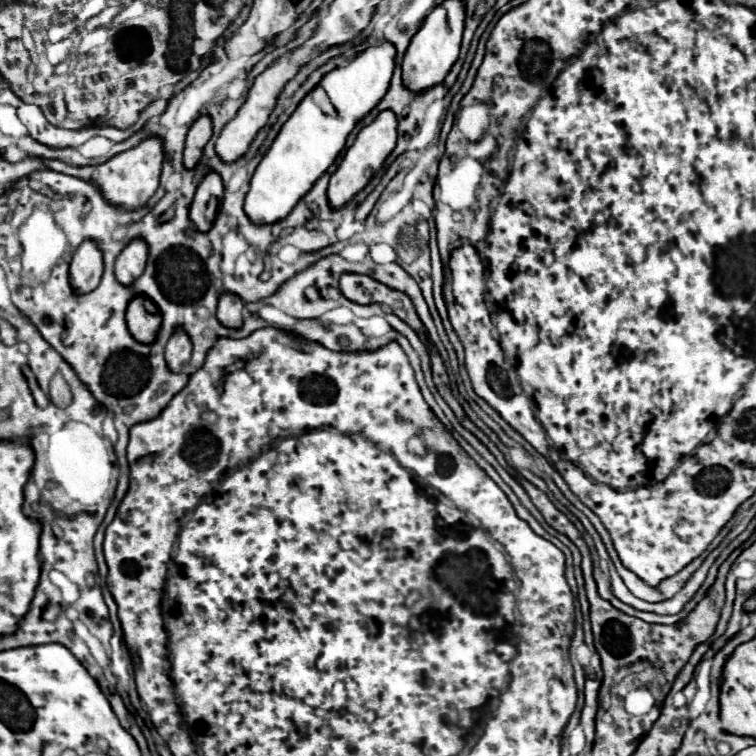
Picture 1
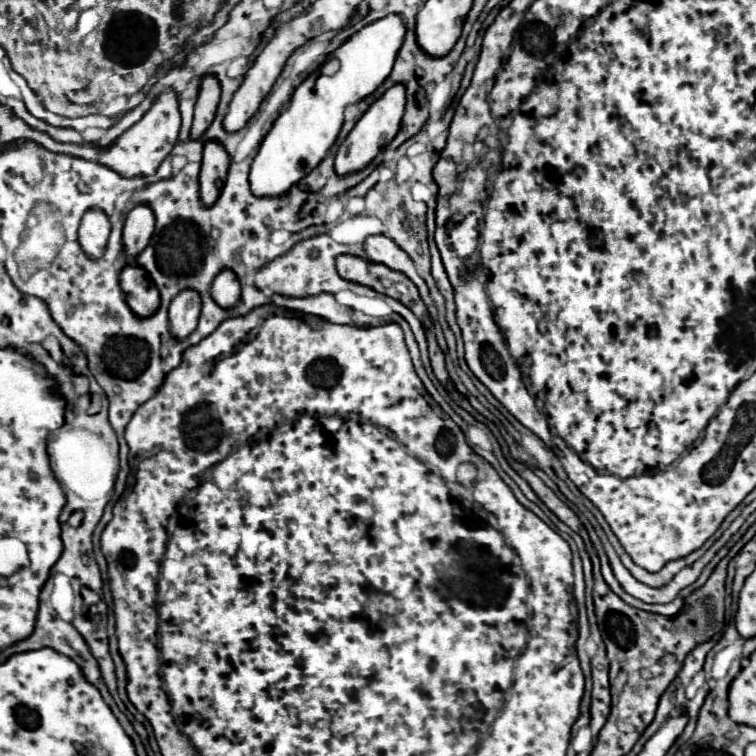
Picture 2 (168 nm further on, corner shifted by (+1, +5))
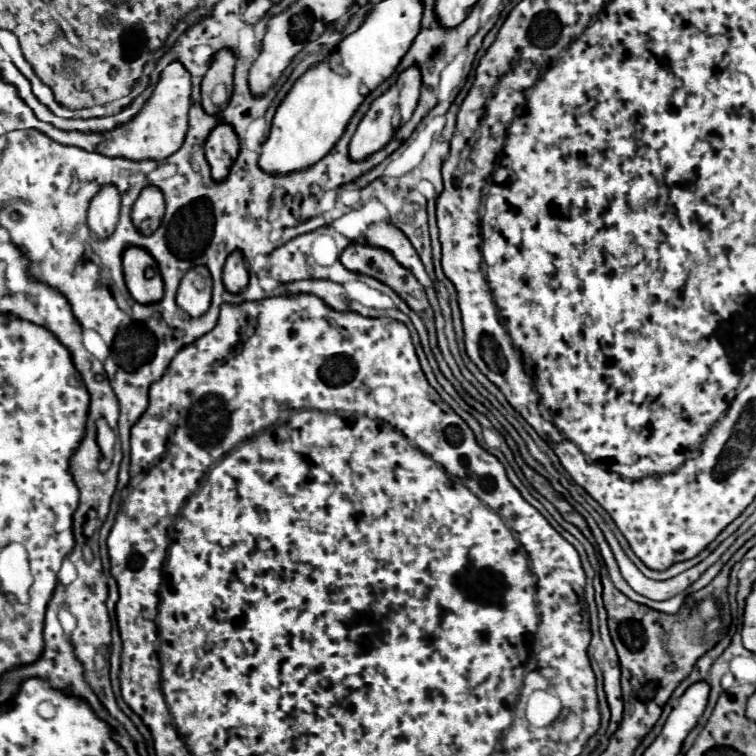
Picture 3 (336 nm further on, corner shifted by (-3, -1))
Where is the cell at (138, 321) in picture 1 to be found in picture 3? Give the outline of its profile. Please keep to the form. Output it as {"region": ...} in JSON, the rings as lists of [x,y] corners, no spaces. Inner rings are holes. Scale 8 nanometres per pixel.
{"region":[[[128,247],[124,251],[124,279],[130,295],[142,303],[158,303],[164,295],[164,283],[156,261],[138,247]]]}

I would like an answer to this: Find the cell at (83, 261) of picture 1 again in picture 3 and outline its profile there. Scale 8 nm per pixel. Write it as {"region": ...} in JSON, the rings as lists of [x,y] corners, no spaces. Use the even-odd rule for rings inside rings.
{"region":[[[112,185],[102,187],[102,191],[92,199],[90,209],[88,209],[90,231],[96,237],[106,239],[116,229],[118,213],[120,213],[120,195],[118,195],[116,187],[112,187]]]}

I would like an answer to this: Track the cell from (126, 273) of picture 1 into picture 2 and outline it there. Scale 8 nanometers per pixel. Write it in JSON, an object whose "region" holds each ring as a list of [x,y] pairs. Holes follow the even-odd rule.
{"region":[[[136,205],[124,221],[124,257],[126,263],[132,263],[132,259],[148,245],[150,237],[154,233],[154,211],[148,205]]]}

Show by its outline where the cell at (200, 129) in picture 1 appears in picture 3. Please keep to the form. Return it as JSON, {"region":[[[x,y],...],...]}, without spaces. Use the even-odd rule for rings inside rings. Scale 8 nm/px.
{"region":[[[222,49],[214,55],[214,61],[202,79],[202,107],[204,107],[204,111],[208,111],[208,115],[218,115],[220,111],[224,111],[224,107],[216,107],[212,103],[212,95],[218,85],[224,85],[226,91],[232,89],[234,63],[236,63],[236,59],[234,59],[232,51],[228,51],[228,49]]]}

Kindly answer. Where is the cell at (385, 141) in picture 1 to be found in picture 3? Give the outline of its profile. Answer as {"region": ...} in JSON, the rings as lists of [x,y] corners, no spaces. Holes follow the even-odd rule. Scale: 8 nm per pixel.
{"region":[[[410,67],[410,69],[406,69],[406,71],[402,71],[402,73],[398,75],[398,81],[396,81],[384,95],[380,95],[378,99],[372,101],[368,113],[366,113],[364,119],[360,121],[356,133],[354,133],[352,141],[350,141],[350,149],[348,149],[350,159],[352,159],[352,161],[364,161],[364,159],[368,159],[372,153],[376,153],[376,151],[380,151],[382,147],[386,147],[388,141],[390,141],[392,135],[394,135],[394,127],[392,127],[392,117],[394,117],[394,113],[400,113],[402,121],[406,123],[406,121],[412,117],[412,111],[416,109],[418,95],[420,95],[420,71],[418,71],[418,67]]]}

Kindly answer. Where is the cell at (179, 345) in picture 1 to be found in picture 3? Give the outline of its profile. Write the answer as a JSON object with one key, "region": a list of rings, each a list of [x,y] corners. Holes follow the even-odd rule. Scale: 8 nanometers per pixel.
{"region":[[[194,267],[190,269],[176,295],[178,307],[192,319],[198,319],[204,315],[210,307],[210,297],[212,297],[212,277],[206,267]]]}

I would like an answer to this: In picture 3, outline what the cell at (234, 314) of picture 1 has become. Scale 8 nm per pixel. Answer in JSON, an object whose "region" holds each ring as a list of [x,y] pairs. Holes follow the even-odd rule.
{"region":[[[234,251],[224,265],[222,281],[228,293],[240,293],[248,285],[248,269],[244,265],[244,259],[238,251]]]}

